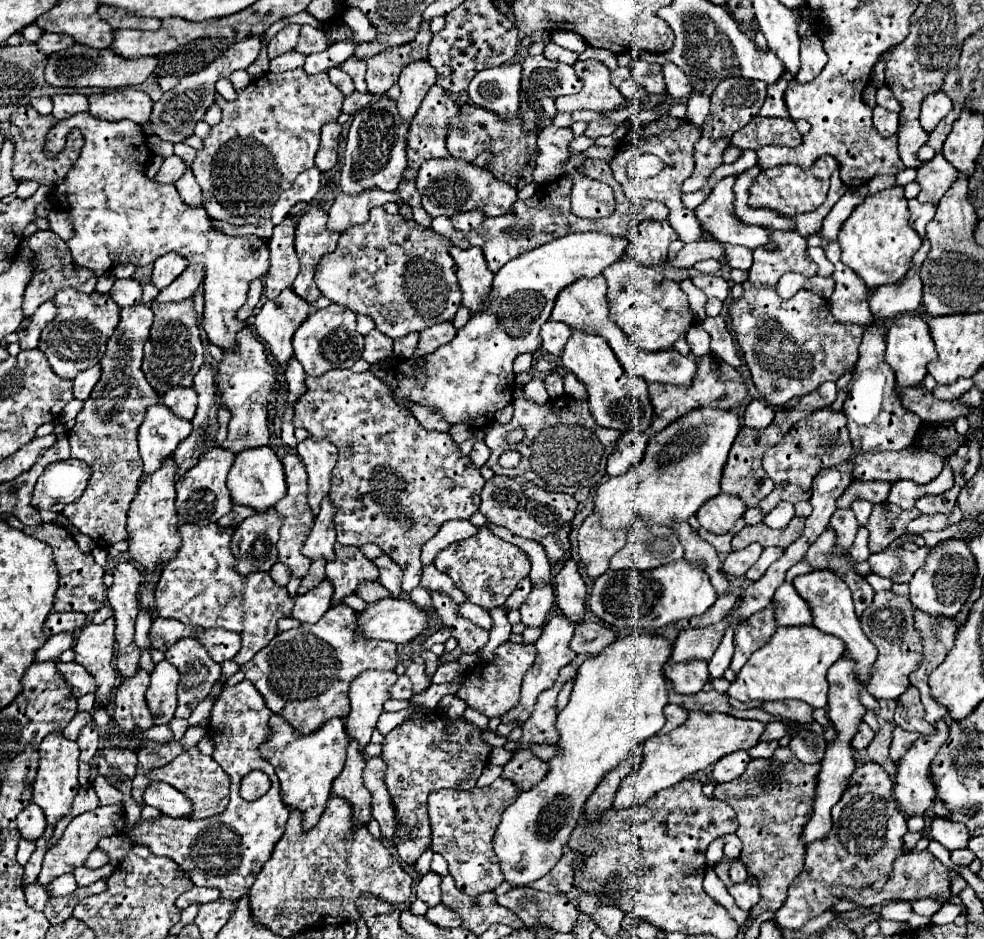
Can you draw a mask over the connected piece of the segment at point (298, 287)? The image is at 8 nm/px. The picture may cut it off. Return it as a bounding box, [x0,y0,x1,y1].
[292,206,340,302]

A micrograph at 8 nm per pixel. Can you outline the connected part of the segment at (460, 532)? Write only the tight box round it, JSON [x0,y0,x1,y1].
[422,520,476,566]

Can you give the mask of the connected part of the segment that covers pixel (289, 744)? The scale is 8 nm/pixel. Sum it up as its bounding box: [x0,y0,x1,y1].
[260,714,350,830]

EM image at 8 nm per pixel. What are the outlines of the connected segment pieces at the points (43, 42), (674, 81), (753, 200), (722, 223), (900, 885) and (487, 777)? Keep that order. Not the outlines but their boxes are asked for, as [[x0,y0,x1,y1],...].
[[36,34,74,54],[662,62,692,98],[750,154,838,214],[694,176,768,248],[836,850,968,908],[476,764,502,786]]

